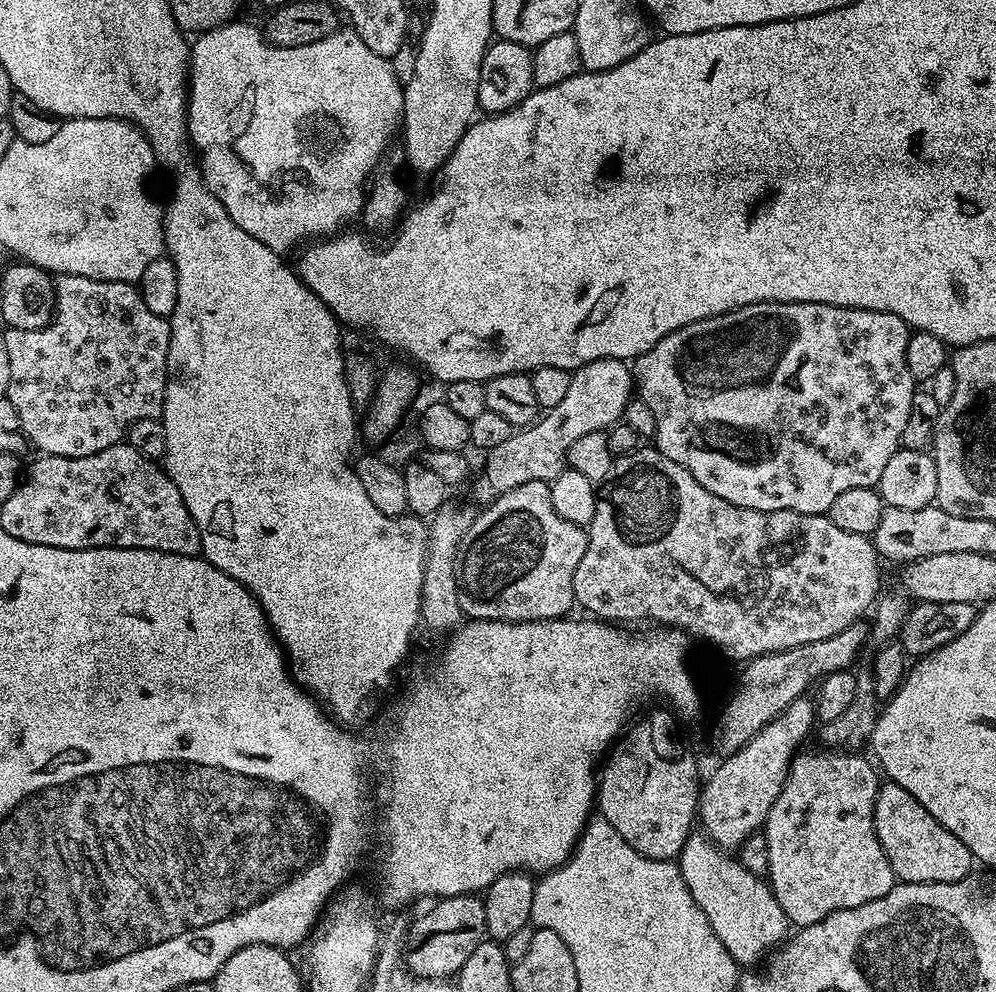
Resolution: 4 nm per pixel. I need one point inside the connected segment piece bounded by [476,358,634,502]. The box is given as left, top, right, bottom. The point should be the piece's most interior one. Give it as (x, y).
(599, 392)

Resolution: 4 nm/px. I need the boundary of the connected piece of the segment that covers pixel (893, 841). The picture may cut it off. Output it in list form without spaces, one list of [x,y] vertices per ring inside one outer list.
[[[881,783],[874,806],[874,826],[878,842],[894,870],[897,881],[906,884],[958,882],[973,871],[974,857],[966,842],[954,838],[918,798],[906,794],[902,786]]]

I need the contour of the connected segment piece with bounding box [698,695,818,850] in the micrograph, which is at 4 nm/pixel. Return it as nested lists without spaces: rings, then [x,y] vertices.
[[[807,695],[800,696],[796,701],[791,702],[790,706],[786,706],[784,712],[778,714],[769,724],[762,726],[740,749],[725,755],[724,761],[713,770],[712,777],[708,781],[707,779],[703,781],[700,789],[698,824],[699,827],[704,827],[701,828],[703,835],[720,848],[736,850],[742,842],[746,842],[746,838],[750,838],[750,834],[761,831],[765,820],[768,819],[770,806],[774,806],[778,794],[782,794],[782,786],[788,777],[792,759],[805,747],[804,739],[811,732],[813,735],[817,724],[815,699]]]

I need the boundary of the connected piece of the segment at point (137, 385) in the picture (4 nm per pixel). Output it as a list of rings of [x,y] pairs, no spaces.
[[[78,274],[57,275],[54,283],[56,286],[56,311],[52,322],[35,333],[36,348],[29,350],[28,360],[10,359],[10,382],[6,395],[10,402],[14,402],[14,410],[18,410],[20,431],[24,433],[29,445],[33,449],[37,448],[37,453],[46,456],[61,456],[62,458],[86,458],[90,454],[98,454],[98,450],[106,450],[110,446],[121,443],[134,422],[160,420],[163,417],[172,325],[165,317],[154,314],[154,310],[150,310],[150,306],[146,306],[146,302],[142,302],[140,290],[136,284],[127,284],[117,280],[82,278]]]

